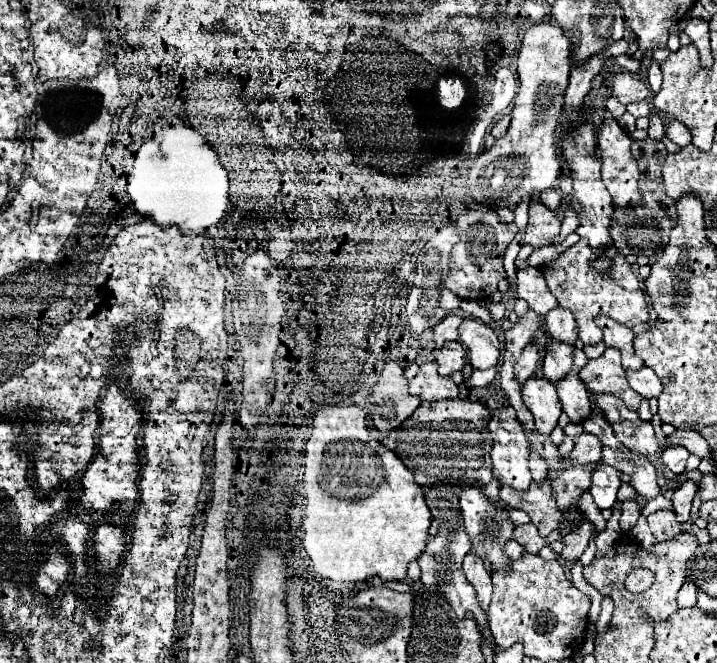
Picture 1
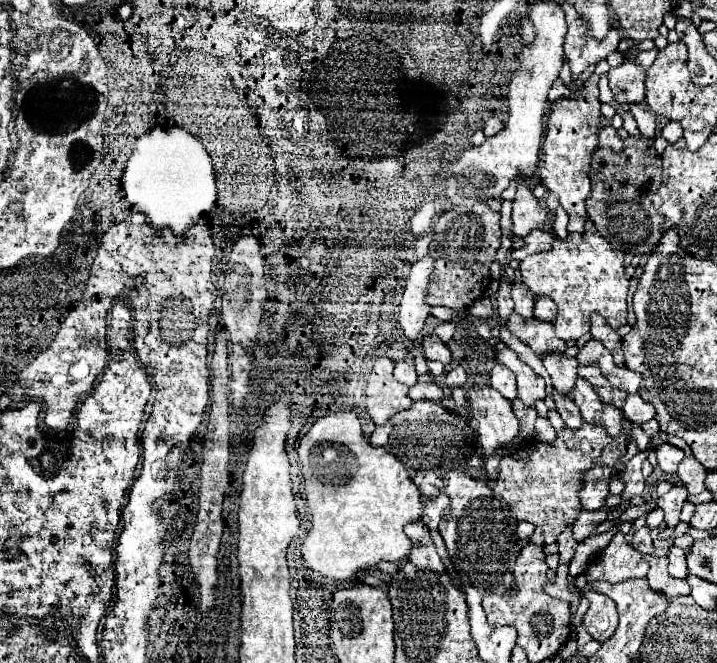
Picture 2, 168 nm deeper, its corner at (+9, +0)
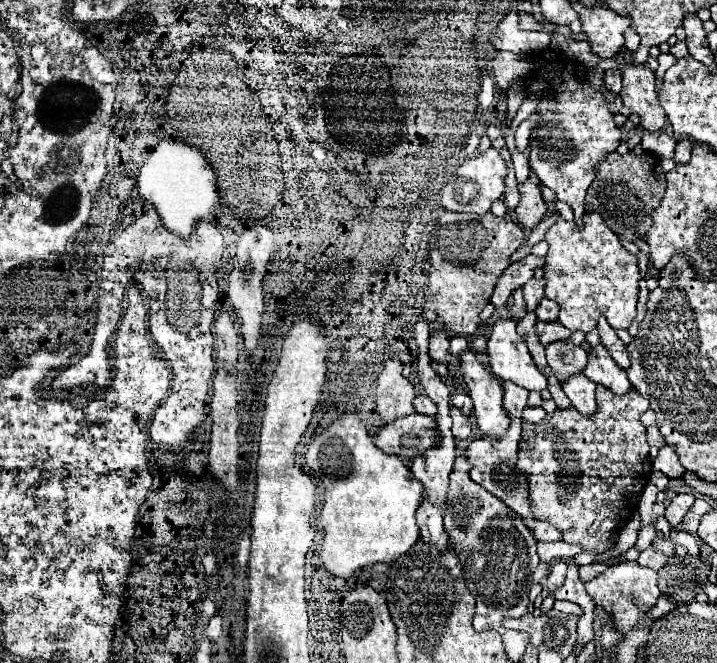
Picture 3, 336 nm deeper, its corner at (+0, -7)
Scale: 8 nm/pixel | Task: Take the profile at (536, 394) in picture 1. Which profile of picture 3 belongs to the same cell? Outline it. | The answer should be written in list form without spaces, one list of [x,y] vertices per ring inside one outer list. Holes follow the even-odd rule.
[[[514,318],[498,320],[494,324],[492,336],[488,338],[486,346],[490,372],[500,380],[510,380],[526,390],[542,394],[542,390],[548,390],[548,380],[532,362],[524,340],[516,334],[516,324]]]

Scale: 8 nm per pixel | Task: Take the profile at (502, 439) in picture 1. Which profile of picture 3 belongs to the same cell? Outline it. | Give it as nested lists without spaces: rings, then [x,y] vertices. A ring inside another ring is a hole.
[[[466,350],[462,354],[460,362],[462,362],[464,382],[468,384],[468,394],[470,394],[472,402],[474,402],[474,416],[476,416],[478,428],[488,438],[502,438],[508,432],[508,426],[510,426],[510,414],[502,406],[502,384],[474,358],[472,350]]]

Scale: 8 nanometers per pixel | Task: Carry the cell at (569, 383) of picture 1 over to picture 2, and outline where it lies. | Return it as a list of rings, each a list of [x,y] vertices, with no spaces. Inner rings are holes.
[[[549,353],[541,357],[551,383],[559,393],[569,393],[577,381],[577,359],[569,359],[565,353]]]

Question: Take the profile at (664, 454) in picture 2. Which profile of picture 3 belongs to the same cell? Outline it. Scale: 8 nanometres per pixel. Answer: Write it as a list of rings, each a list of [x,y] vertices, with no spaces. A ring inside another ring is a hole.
[[[670,446],[660,448],[658,456],[652,458],[652,470],[664,472],[668,478],[682,478],[682,474],[686,472],[686,468],[680,464],[674,448],[670,448]]]

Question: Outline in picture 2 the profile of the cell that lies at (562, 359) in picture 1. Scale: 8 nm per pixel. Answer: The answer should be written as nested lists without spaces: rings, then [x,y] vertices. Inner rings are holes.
[[[513,313],[509,317],[509,331],[513,335],[517,335],[525,345],[529,345],[539,357],[545,353],[551,353],[551,351],[563,353],[567,349],[565,341],[555,335],[553,323],[545,323],[539,319],[523,321],[523,317]]]

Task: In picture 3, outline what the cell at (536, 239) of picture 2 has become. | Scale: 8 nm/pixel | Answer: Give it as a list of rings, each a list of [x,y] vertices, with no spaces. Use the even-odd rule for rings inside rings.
[[[532,254],[524,256],[518,262],[512,262],[502,272],[502,276],[498,278],[498,284],[496,284],[494,294],[492,294],[492,304],[504,306],[508,302],[508,298],[512,296],[512,292],[518,286],[524,286],[534,276],[534,270],[542,268],[542,266],[544,266],[544,258],[538,258],[538,256],[532,256]]]

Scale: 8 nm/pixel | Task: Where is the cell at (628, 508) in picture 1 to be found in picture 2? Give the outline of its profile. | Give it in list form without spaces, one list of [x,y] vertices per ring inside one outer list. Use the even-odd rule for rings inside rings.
[[[615,533],[609,547],[601,551],[599,557],[591,559],[585,569],[585,579],[589,581],[609,581],[619,583],[631,577],[647,577],[649,563],[641,553],[637,553],[623,537]]]

